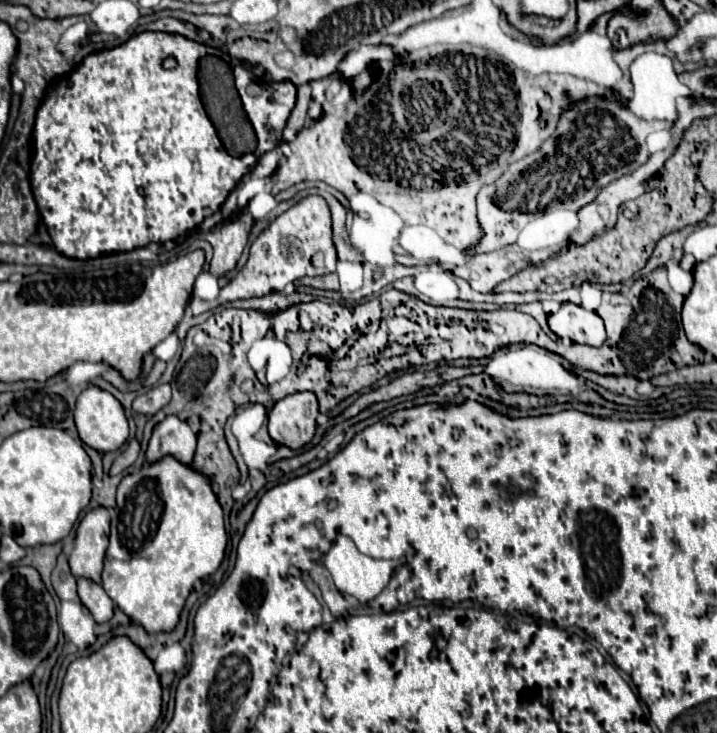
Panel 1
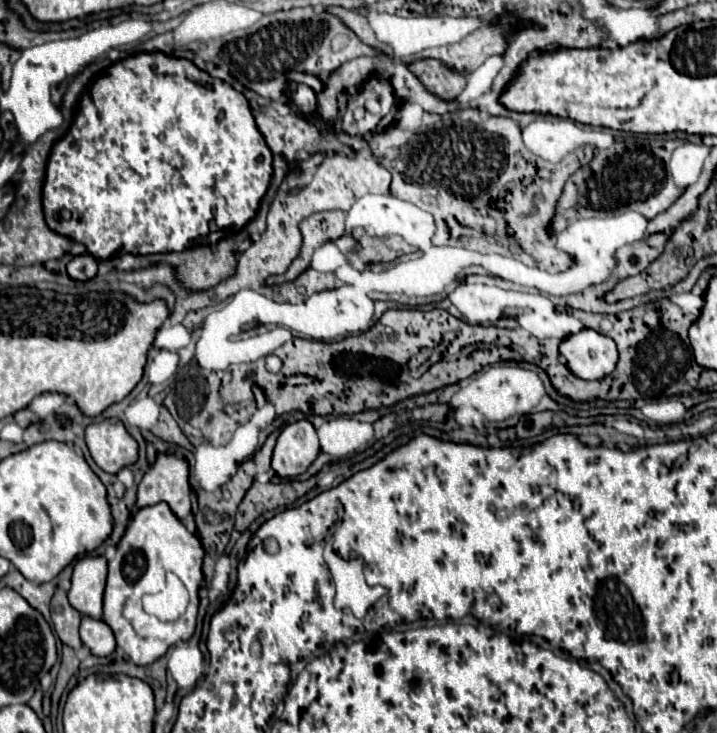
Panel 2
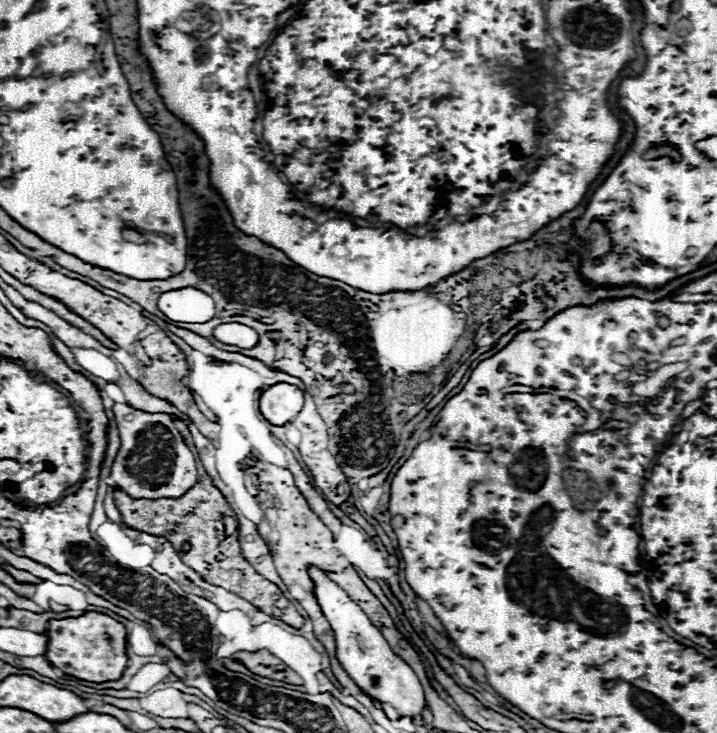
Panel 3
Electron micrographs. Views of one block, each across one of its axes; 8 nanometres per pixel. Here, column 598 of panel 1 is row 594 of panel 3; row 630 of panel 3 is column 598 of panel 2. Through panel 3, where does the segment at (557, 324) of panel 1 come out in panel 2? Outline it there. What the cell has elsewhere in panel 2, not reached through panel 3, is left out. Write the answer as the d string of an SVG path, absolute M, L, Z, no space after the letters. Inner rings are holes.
M584 328L584 330L568 336L560 344L560 354L566 358L570 372L582 380L602 380L614 372L616 362L618 362L618 350L616 350L614 340L596 330L590 330L590 328Z

